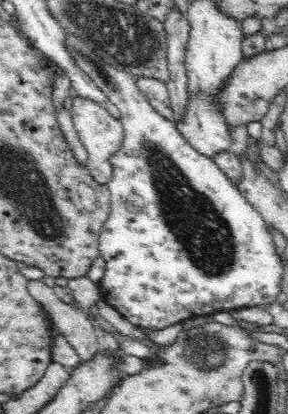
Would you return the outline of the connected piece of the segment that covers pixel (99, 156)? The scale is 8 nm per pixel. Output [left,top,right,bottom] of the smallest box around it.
[70,96,123,184]

